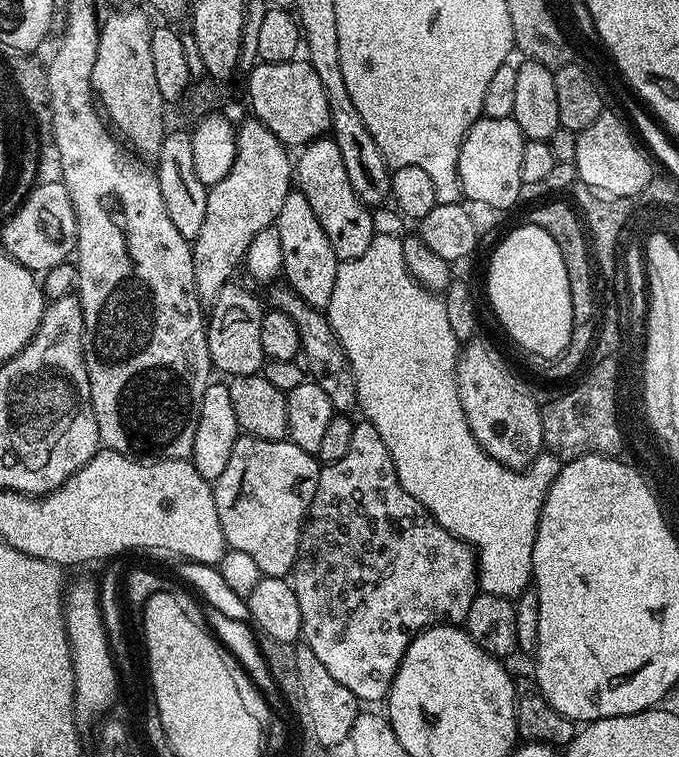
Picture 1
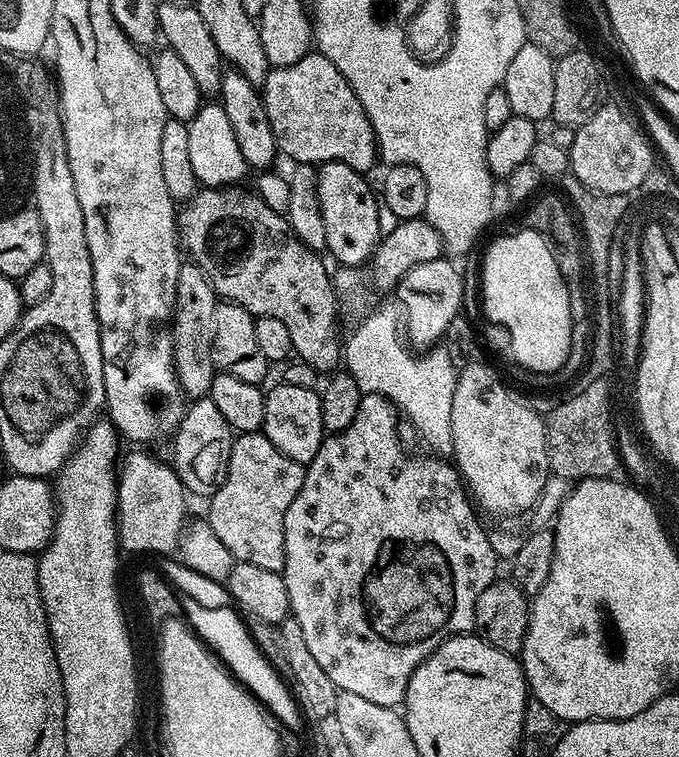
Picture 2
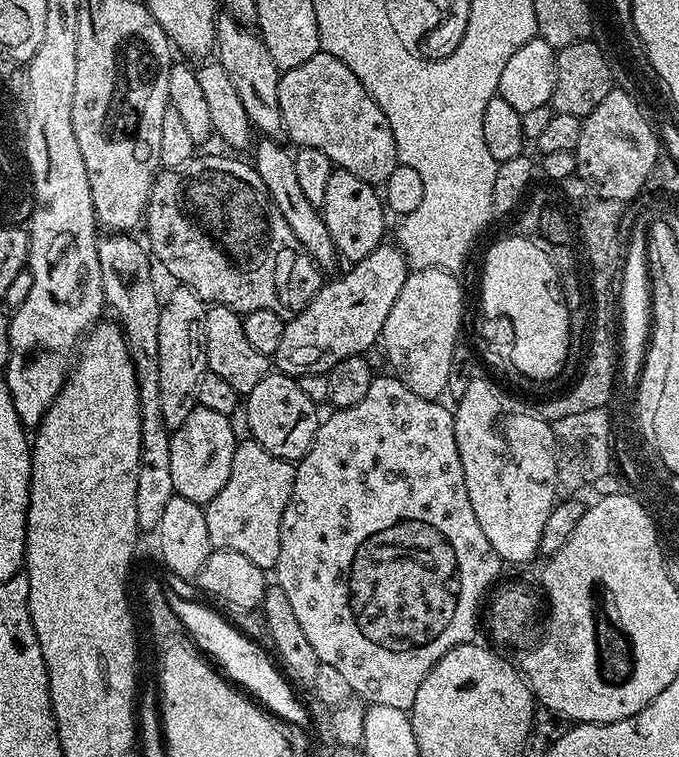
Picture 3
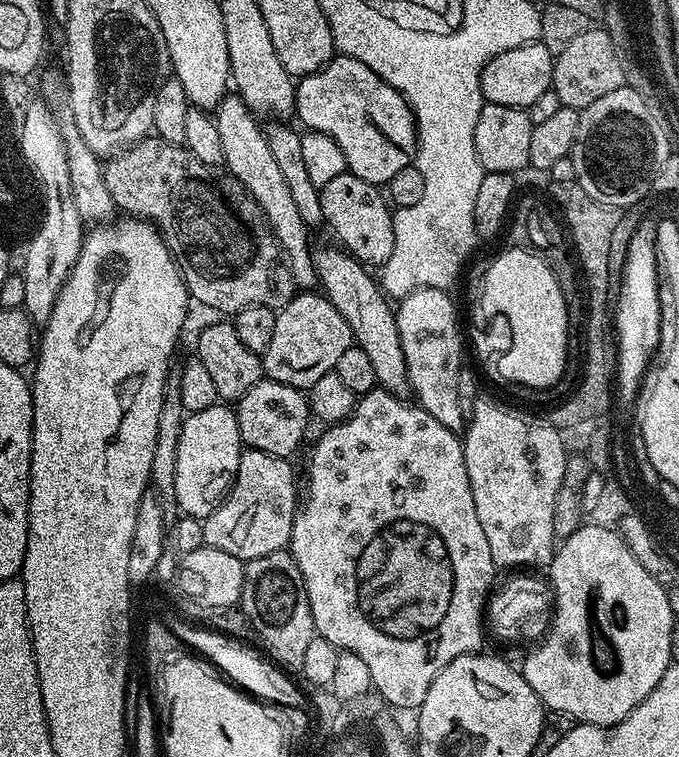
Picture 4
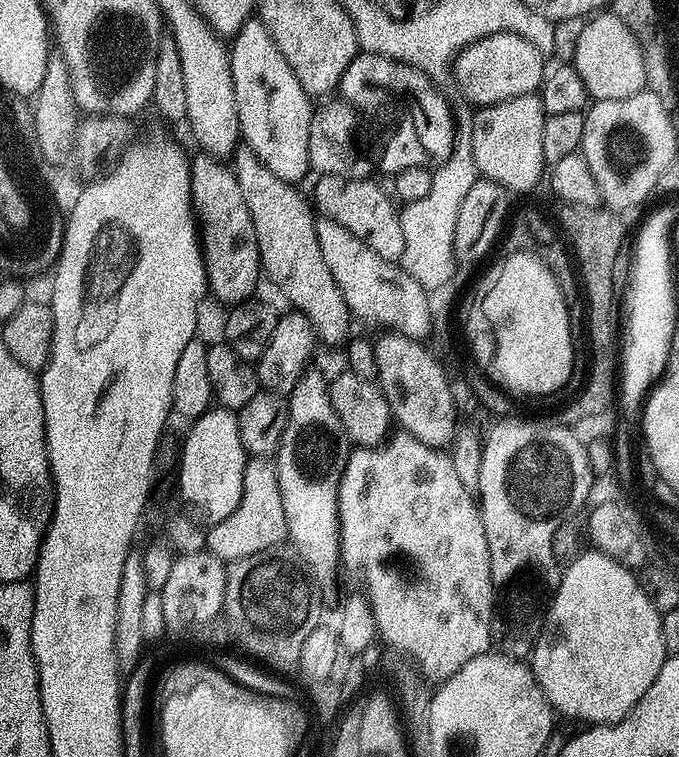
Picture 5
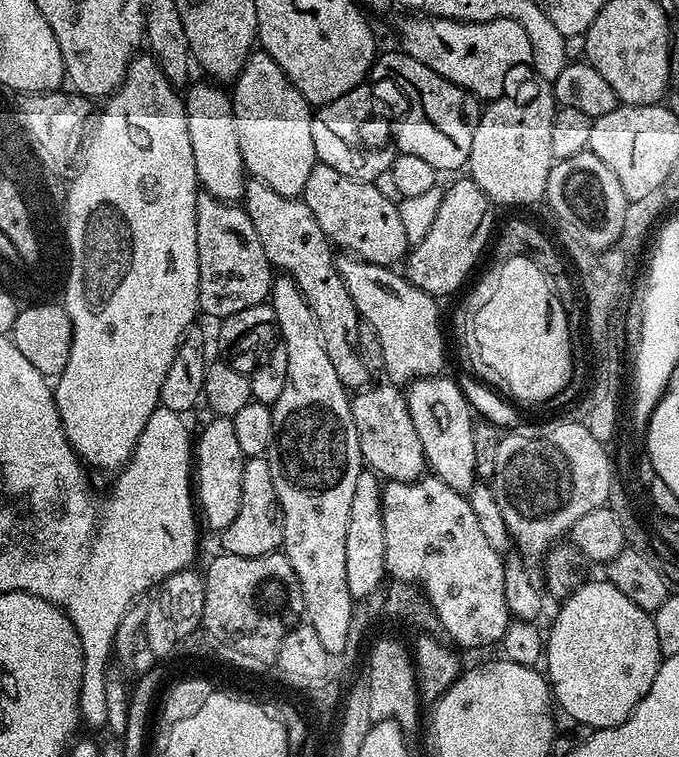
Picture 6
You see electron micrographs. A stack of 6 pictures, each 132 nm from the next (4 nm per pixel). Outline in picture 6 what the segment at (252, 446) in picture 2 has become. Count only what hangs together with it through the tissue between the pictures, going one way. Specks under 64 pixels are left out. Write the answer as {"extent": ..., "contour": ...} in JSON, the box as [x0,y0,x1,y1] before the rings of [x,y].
{"extent":[219,456,284,561],"contour":[[[250,456],[244,461],[242,470],[242,506],[238,506],[238,515],[234,522],[219,533],[220,544],[232,556],[241,561],[262,554],[277,551],[284,542],[284,515],[274,490],[274,474],[270,470],[268,456]]]}

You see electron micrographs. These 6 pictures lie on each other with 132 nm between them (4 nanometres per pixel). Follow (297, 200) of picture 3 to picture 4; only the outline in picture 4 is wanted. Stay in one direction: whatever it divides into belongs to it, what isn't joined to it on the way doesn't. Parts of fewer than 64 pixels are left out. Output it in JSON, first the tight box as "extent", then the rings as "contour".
{"extent":[312,244,410,397],"contour":[[[332,244],[326,245],[325,248],[317,247],[312,254],[319,287],[334,306],[334,310],[338,310],[342,318],[346,318],[355,347],[366,350],[370,362],[374,362],[377,385],[396,396],[407,397],[410,392],[408,370],[402,354],[402,342],[398,338],[393,305],[374,279],[373,273],[371,276],[368,273],[371,271],[344,251],[343,247]]]}

